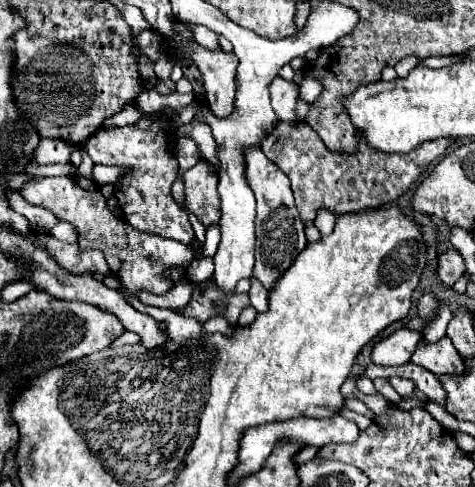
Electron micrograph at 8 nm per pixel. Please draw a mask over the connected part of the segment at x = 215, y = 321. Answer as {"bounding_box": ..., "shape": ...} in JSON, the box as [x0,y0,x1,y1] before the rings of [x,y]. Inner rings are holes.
{"bounding_box":[204,318,234,334],"shape":[[[212,318],[210,322],[206,322],[204,324],[204,328],[206,328],[206,332],[208,334],[212,334],[212,332],[222,332],[222,334],[230,334],[234,328],[230,326],[230,324],[226,324],[226,320],[222,320],[222,318]]]}

